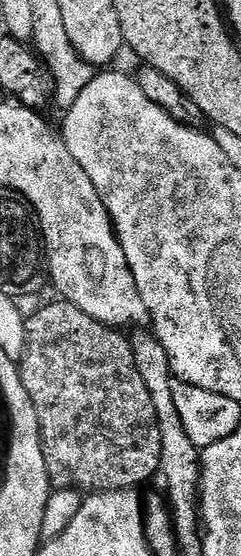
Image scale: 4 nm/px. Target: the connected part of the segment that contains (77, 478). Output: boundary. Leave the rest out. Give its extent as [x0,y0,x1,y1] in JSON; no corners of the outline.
[19,301,162,493]

